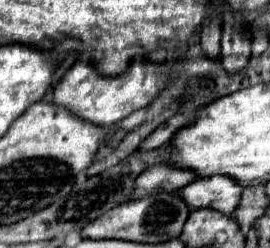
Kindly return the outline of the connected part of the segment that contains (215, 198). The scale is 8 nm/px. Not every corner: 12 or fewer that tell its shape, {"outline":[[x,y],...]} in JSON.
{"outline":[[228,175],[200,177],[180,195],[190,209],[232,215],[244,187]]}

